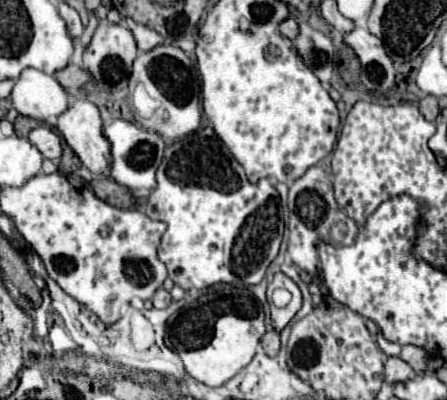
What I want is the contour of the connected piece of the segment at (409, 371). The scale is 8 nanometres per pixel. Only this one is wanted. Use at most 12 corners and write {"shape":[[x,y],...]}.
{"shape":[[388,357],[388,383],[416,379],[416,371],[400,357]]}

